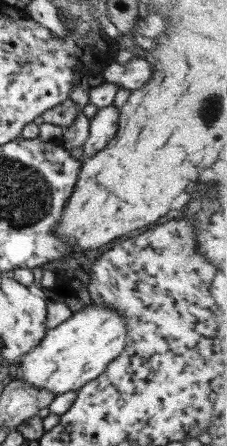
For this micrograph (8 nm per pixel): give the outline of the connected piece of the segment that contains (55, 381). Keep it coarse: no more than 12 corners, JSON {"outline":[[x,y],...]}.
{"outline":[[89,303],[47,329],[16,378],[76,391],[125,347],[126,318]]}

